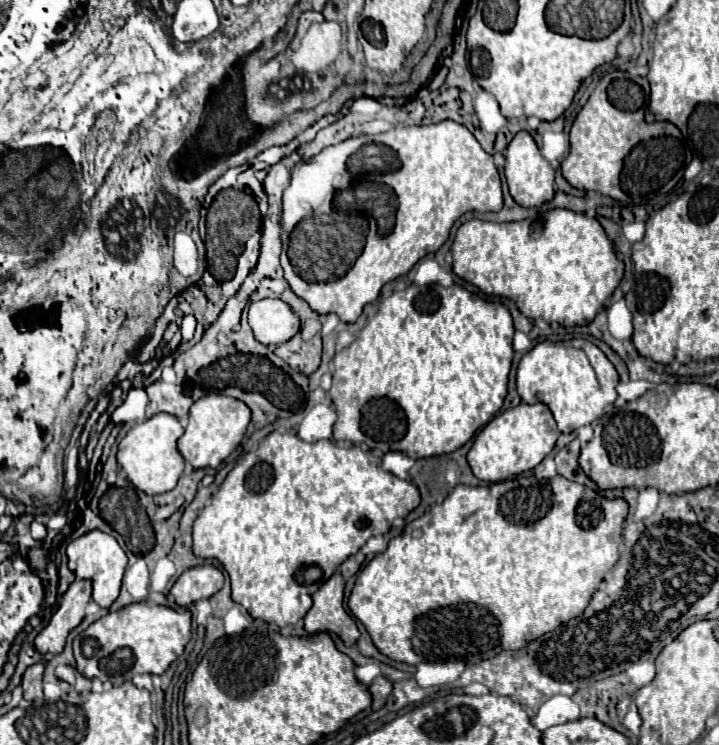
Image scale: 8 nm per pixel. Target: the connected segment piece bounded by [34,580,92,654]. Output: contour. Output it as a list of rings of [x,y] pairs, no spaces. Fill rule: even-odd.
[[[76,580],[70,584],[48,626],[34,640],[34,646],[40,654],[60,654],[64,650],[68,632],[84,618],[84,608],[90,600],[90,594],[90,580]]]

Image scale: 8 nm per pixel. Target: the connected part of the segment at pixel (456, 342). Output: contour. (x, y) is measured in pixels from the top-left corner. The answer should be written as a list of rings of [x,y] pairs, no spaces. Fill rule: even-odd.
[[[410,284],[406,290],[394,292],[390,298],[382,300],[378,314],[368,320],[368,324],[360,330],[358,338],[334,356],[334,382],[330,388],[330,398],[332,398],[336,412],[338,412],[338,420],[334,424],[334,440],[360,442],[360,444],[366,444],[368,448],[378,448],[380,452],[396,450],[396,452],[404,452],[406,456],[410,456],[414,460],[458,450],[474,436],[476,430],[480,430],[500,410],[500,406],[506,398],[508,372],[510,372],[512,358],[514,358],[512,336],[514,336],[514,326],[512,326],[512,316],[508,312],[508,308],[500,302],[490,302],[490,300],[484,300],[476,294],[470,294],[462,286],[444,288],[438,284],[430,284],[430,286]]]

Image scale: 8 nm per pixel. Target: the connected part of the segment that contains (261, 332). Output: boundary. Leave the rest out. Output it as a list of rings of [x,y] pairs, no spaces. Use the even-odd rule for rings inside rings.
[[[266,298],[250,304],[248,324],[264,346],[280,346],[298,332],[298,316],[282,300]]]

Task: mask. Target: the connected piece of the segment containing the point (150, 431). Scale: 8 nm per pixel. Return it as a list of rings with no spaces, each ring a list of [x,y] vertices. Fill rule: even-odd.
[[[154,414],[150,420],[136,424],[118,444],[116,460],[126,472],[128,480],[136,486],[136,490],[146,492],[150,496],[164,494],[172,490],[184,470],[184,458],[176,450],[176,442],[182,436],[184,428],[172,414]]]

